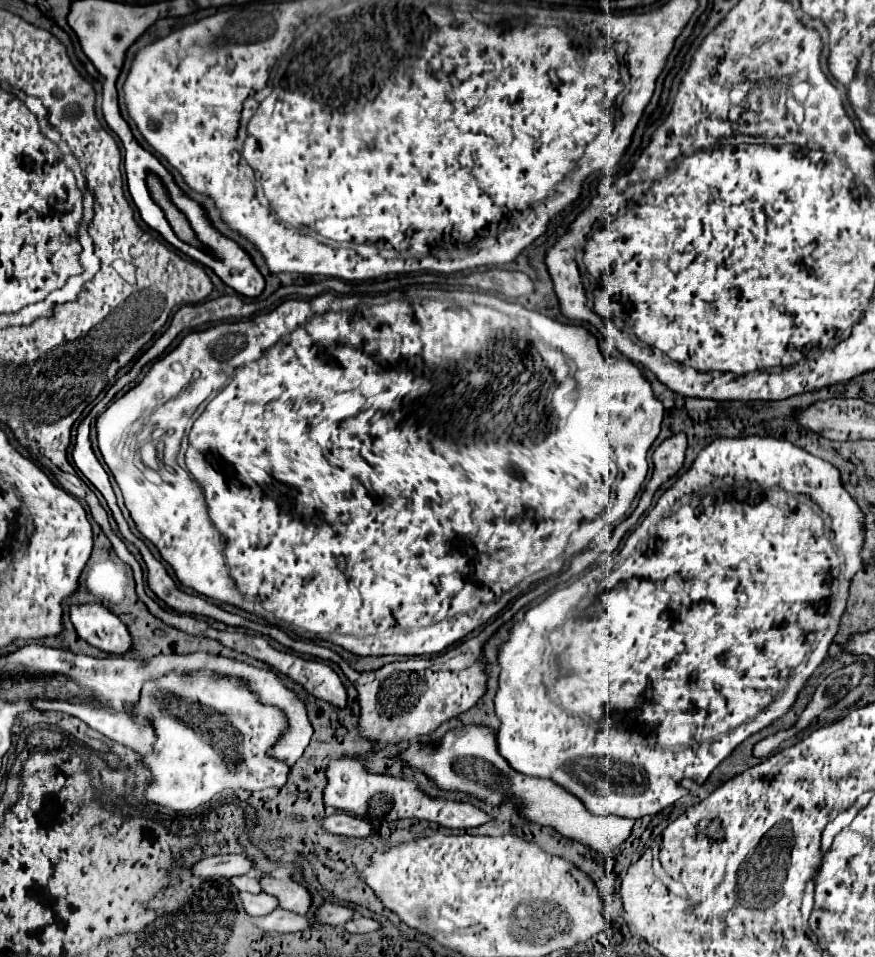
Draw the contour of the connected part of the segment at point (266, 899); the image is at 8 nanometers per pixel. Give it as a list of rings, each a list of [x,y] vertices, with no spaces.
[[[240,893],[240,899],[244,903],[244,909],[252,917],[264,917],[270,915],[278,907],[278,899],[268,893]]]

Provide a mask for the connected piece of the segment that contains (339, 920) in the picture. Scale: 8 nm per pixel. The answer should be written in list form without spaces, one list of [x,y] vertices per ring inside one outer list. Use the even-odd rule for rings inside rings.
[[[326,903],[316,913],[318,921],[326,925],[344,925],[346,921],[352,919],[352,915],[354,915],[354,909],[346,905],[336,905],[336,903]]]

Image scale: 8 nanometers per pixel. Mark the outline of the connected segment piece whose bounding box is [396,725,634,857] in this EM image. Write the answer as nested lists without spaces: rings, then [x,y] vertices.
[[[464,725],[448,731],[438,747],[424,743],[410,743],[408,749],[396,755],[398,761],[408,763],[416,771],[424,773],[438,789],[472,795],[492,807],[502,807],[508,801],[516,803],[516,815],[536,823],[540,827],[552,827],[562,837],[578,841],[598,853],[614,857],[614,851],[632,835],[634,819],[624,817],[598,817],[586,811],[586,807],[568,793],[564,787],[550,779],[526,777],[514,771],[508,761],[498,753],[496,731],[486,725]]]

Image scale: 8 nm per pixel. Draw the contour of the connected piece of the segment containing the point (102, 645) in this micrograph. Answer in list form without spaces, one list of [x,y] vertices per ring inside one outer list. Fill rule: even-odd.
[[[72,605],[70,619],[78,635],[100,651],[110,655],[124,655],[132,651],[128,627],[104,605]]]

